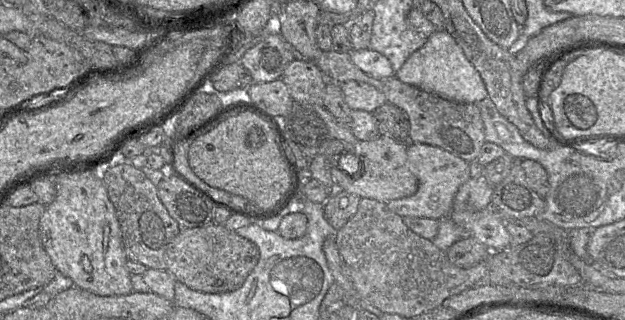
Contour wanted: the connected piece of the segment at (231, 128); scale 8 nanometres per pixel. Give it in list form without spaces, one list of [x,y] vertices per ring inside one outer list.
[[[252,112],[230,116],[197,136],[188,148],[187,161],[207,185],[247,199],[260,212],[275,208],[292,190],[292,173],[277,148],[272,128]]]

